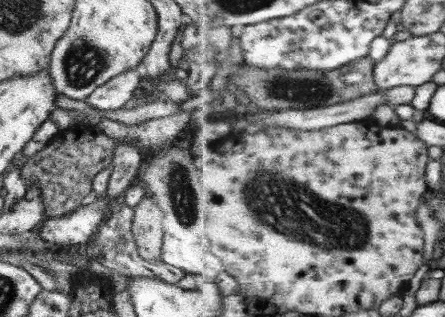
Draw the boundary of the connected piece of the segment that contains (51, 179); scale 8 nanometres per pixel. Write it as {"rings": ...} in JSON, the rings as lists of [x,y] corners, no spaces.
{"rings":[[[78,123],[58,131],[42,149],[27,159],[26,165],[20,171],[20,178],[24,180],[24,187],[28,183],[35,183],[39,189],[44,208],[44,219],[64,216],[79,207],[81,199],[91,191],[92,179],[110,165],[114,144],[115,141],[110,136],[104,135],[95,126]]]}

